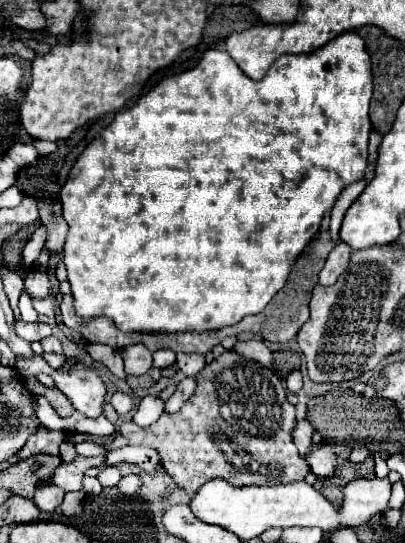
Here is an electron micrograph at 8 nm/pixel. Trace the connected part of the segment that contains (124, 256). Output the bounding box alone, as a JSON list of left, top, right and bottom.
[61,32,373,332]

